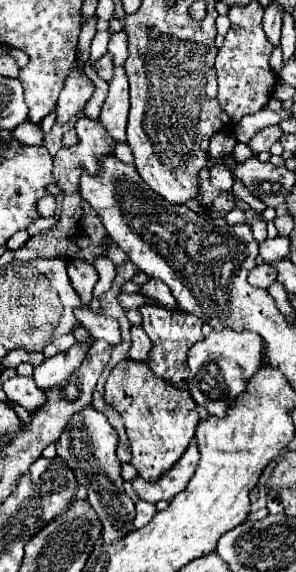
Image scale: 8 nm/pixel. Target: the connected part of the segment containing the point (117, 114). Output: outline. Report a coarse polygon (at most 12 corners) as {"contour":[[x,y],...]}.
{"contour":[[115,68],[99,122],[117,142],[127,142],[129,84]]}

